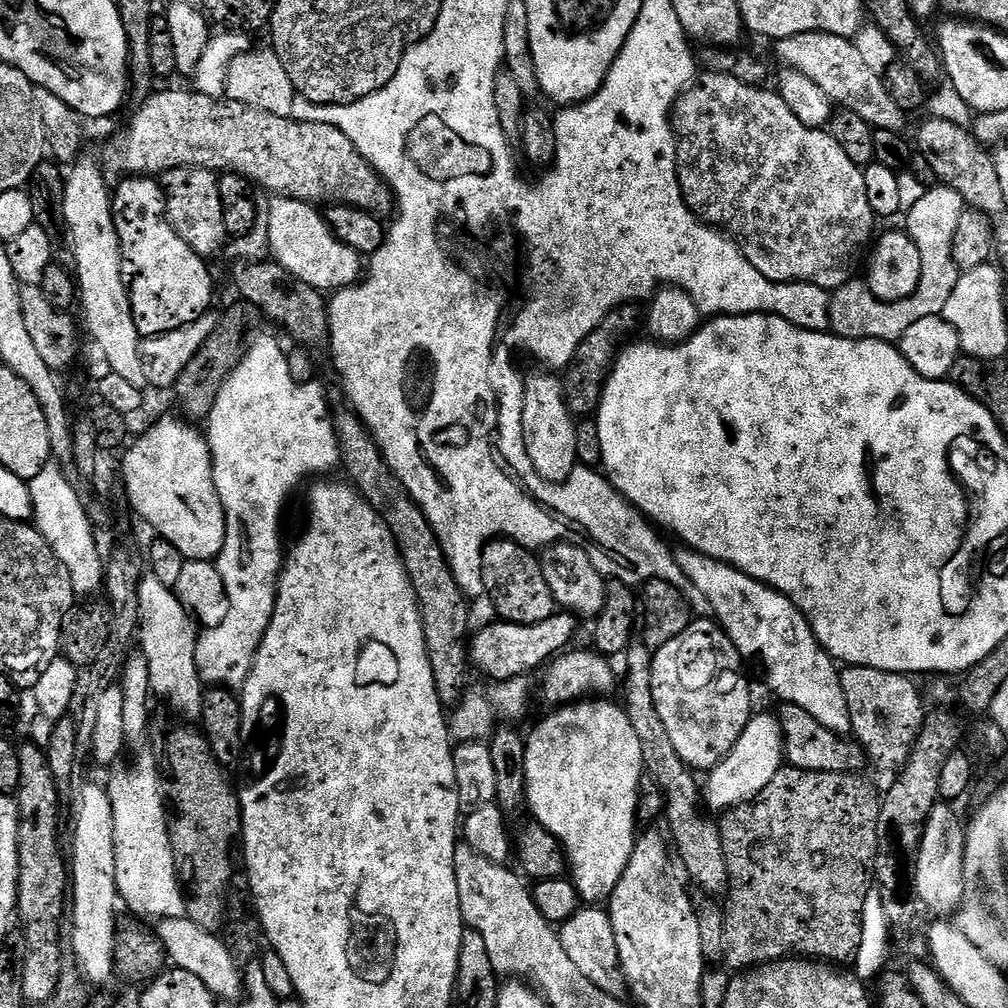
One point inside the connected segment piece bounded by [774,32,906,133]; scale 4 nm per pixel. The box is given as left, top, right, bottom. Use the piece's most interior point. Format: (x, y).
(832, 62)

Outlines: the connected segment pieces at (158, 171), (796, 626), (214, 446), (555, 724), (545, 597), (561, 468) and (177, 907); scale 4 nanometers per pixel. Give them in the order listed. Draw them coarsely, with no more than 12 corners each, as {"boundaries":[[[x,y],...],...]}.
{"boundaries":[[[158,92],[109,173],[243,176],[313,206],[393,211],[342,130]],[[700,552],[675,557],[784,704],[851,733],[837,661],[782,593]],[[249,343],[206,422],[228,613],[196,642],[243,689],[272,621],[280,511],[340,464],[318,384]],[[619,703],[555,709],[526,740],[528,812],[581,901],[638,839],[642,745]],[[507,538],[482,554],[487,599],[505,624],[557,615],[539,559]],[[555,375],[530,380],[526,454],[548,484],[578,467],[577,421]],[[157,765],[110,787],[116,891],[154,920],[185,915]]]}

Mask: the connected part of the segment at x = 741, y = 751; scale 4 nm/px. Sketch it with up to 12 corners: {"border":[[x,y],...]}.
{"border":[[753,715],[707,773],[702,800],[723,814],[751,804],[785,764],[775,715]]}

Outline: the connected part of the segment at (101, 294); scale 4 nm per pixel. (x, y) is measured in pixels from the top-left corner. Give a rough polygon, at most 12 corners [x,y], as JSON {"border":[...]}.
{"border":[[105,169],[64,181],[78,304],[110,371],[144,390]]}

